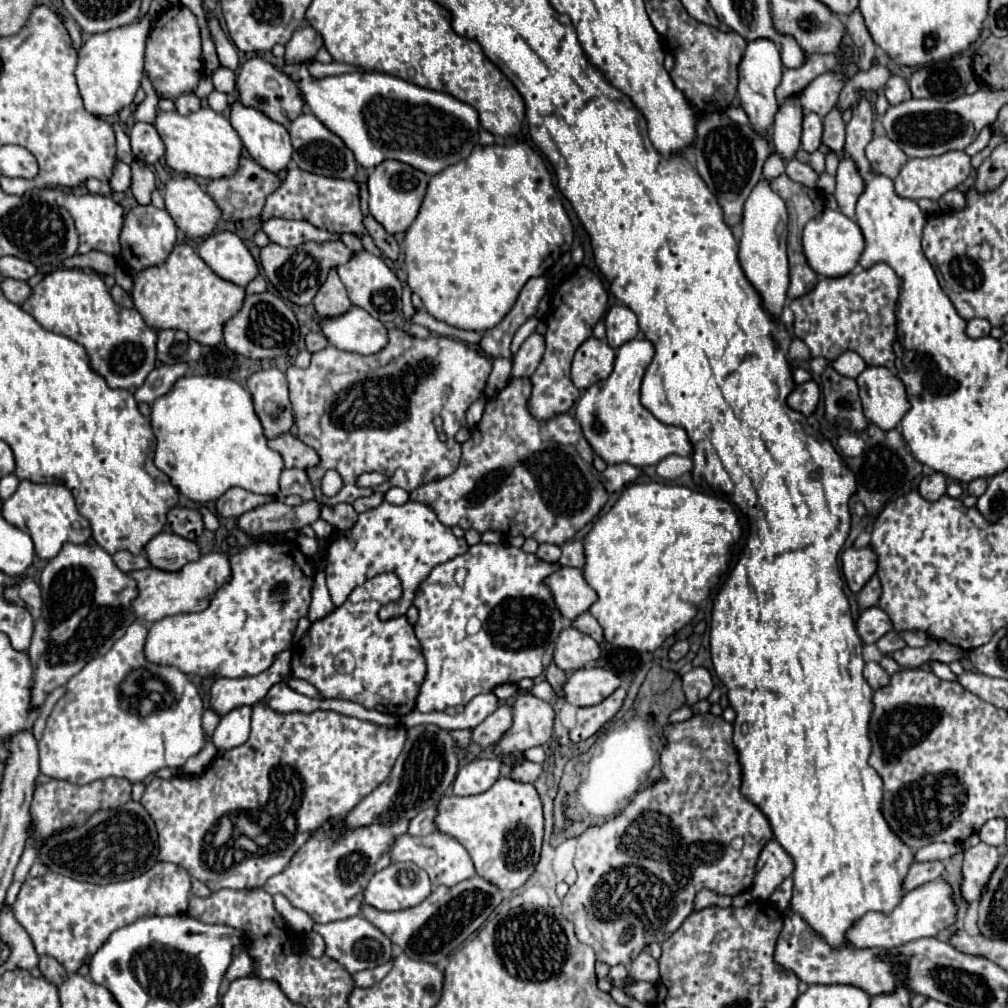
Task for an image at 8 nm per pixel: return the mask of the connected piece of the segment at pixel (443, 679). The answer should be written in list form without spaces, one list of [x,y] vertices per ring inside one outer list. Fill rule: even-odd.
[[[473,545],[467,553],[435,565],[425,577],[425,581],[417,587],[413,607],[419,611],[419,619],[415,623],[415,635],[421,641],[423,655],[427,661],[427,677],[421,685],[419,697],[417,697],[417,709],[421,713],[431,711],[443,711],[445,707],[455,705],[467,705],[473,697],[481,693],[491,693],[497,685],[513,683],[517,685],[521,679],[529,677],[535,679],[543,673],[543,655],[551,641],[555,641],[563,629],[561,615],[553,603],[553,595],[545,587],[543,579],[557,571],[559,563],[545,563],[537,559],[535,555],[529,555],[517,547],[511,545]],[[455,569],[467,569],[467,577],[463,587],[455,585],[453,573]],[[477,615],[483,623],[481,631],[473,637],[463,635],[463,629],[467,621]]]

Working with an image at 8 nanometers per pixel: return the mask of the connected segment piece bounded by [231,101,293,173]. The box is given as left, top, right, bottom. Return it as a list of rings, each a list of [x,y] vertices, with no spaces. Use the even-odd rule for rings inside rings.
[[[239,101],[231,107],[231,125],[239,133],[245,149],[263,169],[279,173],[287,169],[293,155],[293,145],[289,141],[289,131],[267,119],[261,111],[249,109]]]

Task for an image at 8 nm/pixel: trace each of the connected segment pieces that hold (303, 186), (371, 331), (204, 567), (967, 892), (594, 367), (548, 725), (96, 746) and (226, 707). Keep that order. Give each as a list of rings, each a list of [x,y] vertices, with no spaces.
[[[287,169],[287,177],[283,179],[281,187],[271,193],[263,205],[261,211],[261,223],[271,219],[271,217],[281,217],[281,219],[297,219],[297,221],[309,221],[311,225],[327,231],[337,231],[337,233],[353,233],[361,235],[365,231],[363,225],[363,215],[359,209],[359,185],[357,181],[341,181],[341,179],[331,179],[331,177],[321,177],[315,173],[307,173],[301,169]]]
[[[355,305],[341,317],[321,319],[321,327],[329,343],[341,351],[373,355],[389,343],[387,327]]]
[[[207,553],[207,555],[201,555],[197,561],[183,565],[179,571],[173,571],[173,573],[157,569],[157,567],[129,573],[139,585],[139,597],[133,601],[135,615],[143,621],[153,623],[167,615],[195,613],[195,611],[207,609],[211,595],[221,585],[225,585],[225,581],[229,581],[229,577],[231,577],[229,557],[231,557],[229,553]]]
[[[979,843],[965,851],[963,859],[963,883],[961,883],[961,897],[971,905],[979,901],[985,893],[985,885],[993,875],[993,869],[999,865],[999,849],[993,845]]]
[[[589,337],[575,353],[571,381],[583,391],[597,381],[603,381],[613,371],[615,351],[601,339]]]
[[[529,693],[517,695],[513,709],[513,725],[503,733],[501,741],[493,745],[497,757],[517,755],[529,747],[543,745],[553,733],[553,707]]]
[[[133,623],[115,647],[89,661],[65,685],[65,695],[55,703],[39,741],[39,767],[51,779],[69,783],[91,783],[105,777],[125,777],[131,783],[163,767],[183,767],[191,755],[197,755],[207,743],[201,727],[203,703],[197,687],[175,667],[153,665],[143,657],[147,629]]]
[[[283,651],[281,655],[277,655],[275,663],[265,673],[243,679],[219,677],[211,687],[209,705],[219,717],[245,705],[253,707],[267,697],[269,689],[277,681],[283,681],[289,675],[291,675],[291,653]]]

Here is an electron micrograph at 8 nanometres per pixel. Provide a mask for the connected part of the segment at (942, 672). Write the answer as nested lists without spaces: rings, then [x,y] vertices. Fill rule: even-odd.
[[[931,659],[929,661],[929,667],[931,667],[931,671],[939,677],[939,679],[945,679],[945,681],[951,681],[955,675],[949,671],[949,667],[945,665],[945,663],[939,663],[937,659]]]

